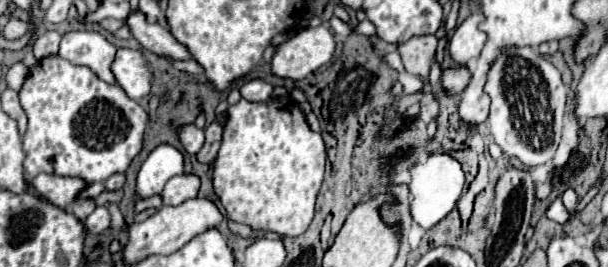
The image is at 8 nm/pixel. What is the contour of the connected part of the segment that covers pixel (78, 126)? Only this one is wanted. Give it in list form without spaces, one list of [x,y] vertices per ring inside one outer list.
[[[49,55],[31,67],[29,77],[19,91],[19,101],[27,115],[27,131],[23,135],[23,149],[27,157],[23,167],[29,177],[53,173],[63,177],[81,177],[87,183],[107,181],[115,173],[125,173],[135,155],[141,151],[147,125],[145,109],[127,97],[121,87],[101,81],[89,67],[75,67],[59,55]]]

